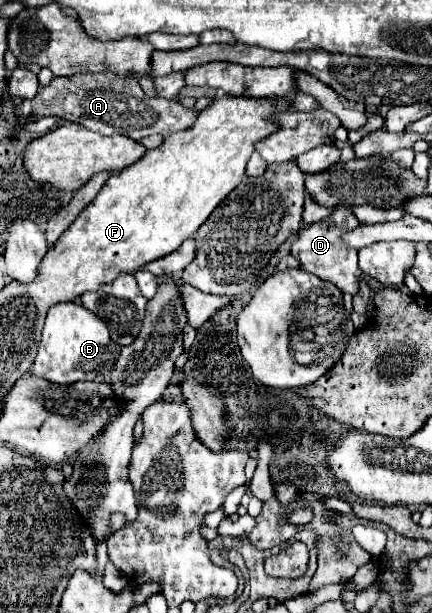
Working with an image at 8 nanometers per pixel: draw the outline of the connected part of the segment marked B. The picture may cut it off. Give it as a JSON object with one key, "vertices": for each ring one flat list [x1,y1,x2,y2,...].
{"vertices":[[57,303,49,309,39,351,31,373,57,385,73,385,83,379,101,381,117,361,119,345,111,341,107,325,81,303]]}

